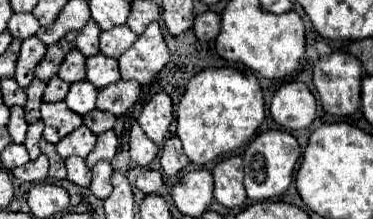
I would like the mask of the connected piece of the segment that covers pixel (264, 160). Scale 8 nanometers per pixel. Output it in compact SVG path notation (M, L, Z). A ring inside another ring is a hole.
M265 131L261 133L243 153L243 161L245 161L245 189L247 189L247 197L251 201L265 201L265 199L273 199L273 197L281 197L289 185L291 185L291 177L295 171L295 165L299 161L301 149L297 139L287 133L287 131Z

